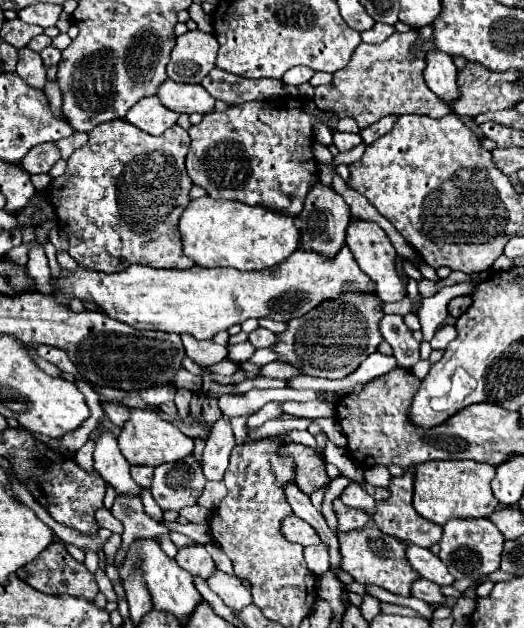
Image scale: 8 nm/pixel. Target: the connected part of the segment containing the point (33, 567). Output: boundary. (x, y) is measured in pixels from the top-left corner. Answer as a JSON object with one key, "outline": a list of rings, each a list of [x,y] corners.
{"outline":[[[53,541],[35,561],[27,563],[25,567],[21,567],[21,569],[17,571],[17,575],[19,575],[19,579],[23,579],[27,585],[31,585],[33,589],[43,591],[43,593],[75,595],[75,597],[85,597],[85,599],[89,599],[89,601],[93,601],[95,595],[99,593],[99,587],[97,587],[97,583],[95,583],[93,573],[89,573],[89,569],[87,569],[83,563],[75,561],[75,559],[67,553],[65,545],[59,543],[59,541]]]}

